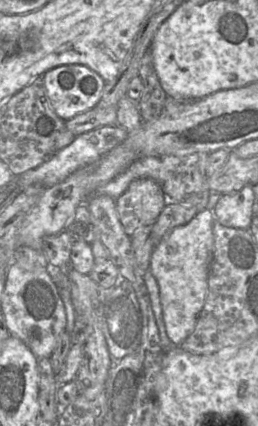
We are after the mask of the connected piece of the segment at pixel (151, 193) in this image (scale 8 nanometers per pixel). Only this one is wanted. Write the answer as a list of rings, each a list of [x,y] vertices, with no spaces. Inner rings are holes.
[[[140,178],[131,182],[115,202],[124,231],[131,237],[140,227],[154,224],[165,205],[165,194],[157,181]]]

